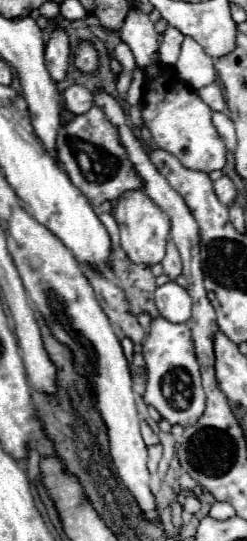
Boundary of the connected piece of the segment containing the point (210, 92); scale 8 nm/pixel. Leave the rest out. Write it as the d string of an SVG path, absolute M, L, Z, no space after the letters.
M218 83L206 85L198 91L198 95L202 97L202 101L212 109L212 111L224 111L226 109L226 101L222 95L222 89L218 87Z

